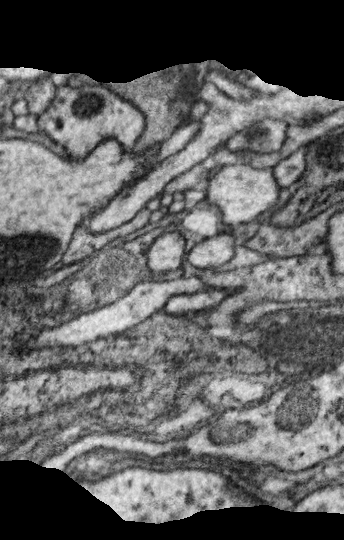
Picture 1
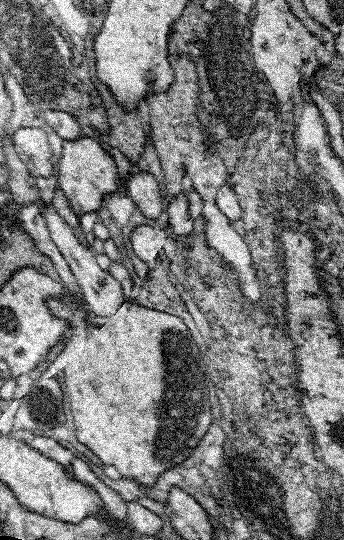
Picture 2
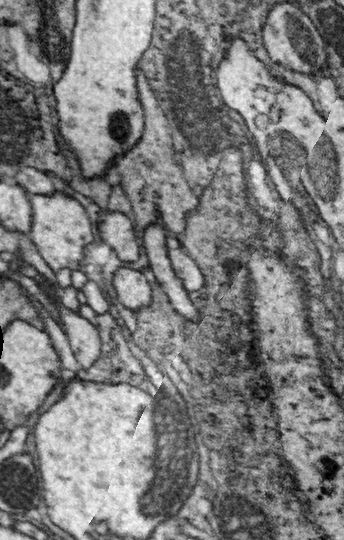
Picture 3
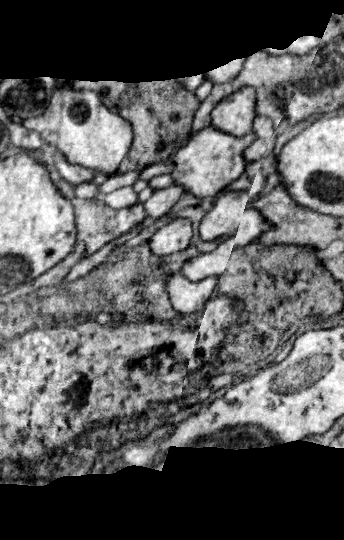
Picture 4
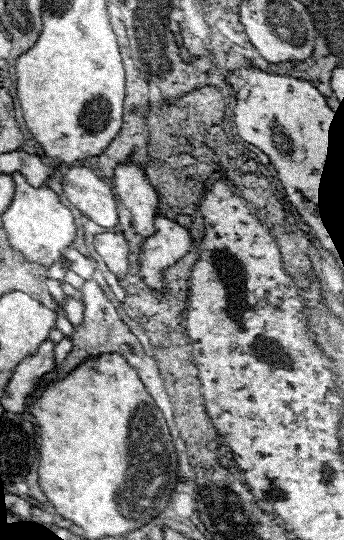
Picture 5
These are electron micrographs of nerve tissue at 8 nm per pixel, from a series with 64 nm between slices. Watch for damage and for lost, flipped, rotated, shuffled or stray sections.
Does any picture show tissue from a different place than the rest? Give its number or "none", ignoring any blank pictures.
none

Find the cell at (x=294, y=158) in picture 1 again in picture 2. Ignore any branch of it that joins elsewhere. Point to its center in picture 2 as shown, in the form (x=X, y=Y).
(x=60, y=123)

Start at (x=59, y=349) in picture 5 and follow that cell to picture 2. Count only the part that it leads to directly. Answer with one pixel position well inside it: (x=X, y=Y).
(x=104, y=295)

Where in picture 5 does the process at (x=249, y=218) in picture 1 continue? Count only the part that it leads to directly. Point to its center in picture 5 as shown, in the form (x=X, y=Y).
(x=37, y=225)

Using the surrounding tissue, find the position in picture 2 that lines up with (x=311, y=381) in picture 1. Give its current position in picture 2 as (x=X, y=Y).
(x=274, y=93)

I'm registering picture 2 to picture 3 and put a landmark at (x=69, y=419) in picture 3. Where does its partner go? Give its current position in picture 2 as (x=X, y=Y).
(x=104, y=344)

